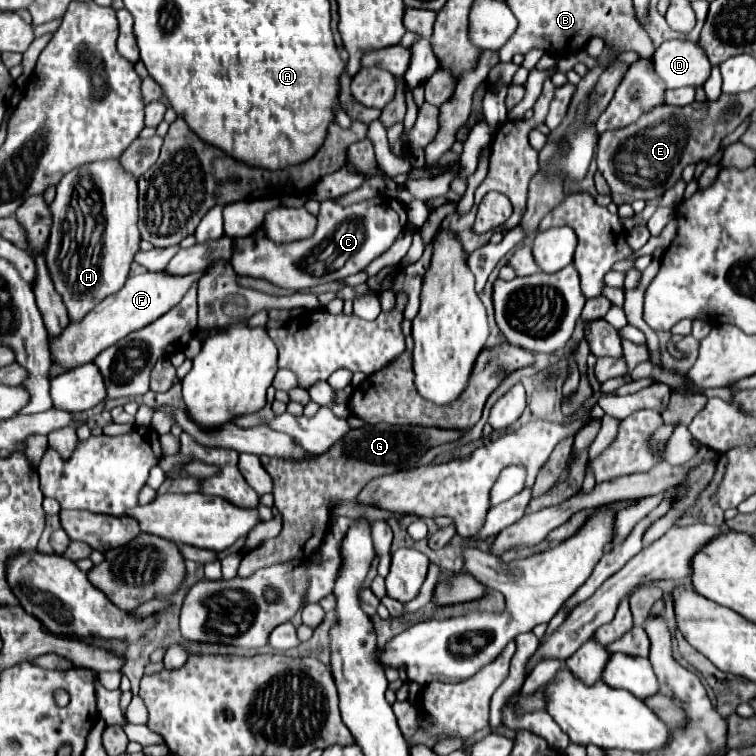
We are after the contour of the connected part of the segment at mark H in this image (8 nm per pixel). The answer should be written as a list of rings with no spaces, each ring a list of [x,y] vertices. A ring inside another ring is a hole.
[[[102,160],[82,166],[80,170],[74,170],[68,176],[64,176],[64,180],[58,184],[56,198],[50,204],[52,228],[44,258],[54,288],[66,304],[70,322],[80,322],[86,316],[86,312],[90,312],[106,296],[118,292],[126,282],[130,264],[134,262],[134,256],[140,250],[142,240],[138,230],[136,196],[136,180],[124,168],[120,168],[118,160]],[[84,174],[92,178],[94,190],[100,194],[100,210],[92,212],[92,216],[88,218],[80,218],[80,214],[70,214],[74,186]]]

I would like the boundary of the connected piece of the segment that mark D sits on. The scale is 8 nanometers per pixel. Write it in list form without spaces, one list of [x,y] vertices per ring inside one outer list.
[[[668,40],[656,48],[654,68],[666,88],[682,88],[702,86],[710,76],[712,64],[700,44],[690,40]]]

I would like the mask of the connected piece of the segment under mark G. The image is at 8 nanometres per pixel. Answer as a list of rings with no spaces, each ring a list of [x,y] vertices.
[[[368,424],[364,428],[352,430],[334,444],[334,448],[326,454],[320,454],[318,460],[294,464],[288,460],[278,460],[270,456],[262,456],[260,462],[264,470],[274,480],[274,502],[278,512],[284,518],[282,532],[260,544],[258,548],[246,552],[242,556],[238,576],[250,576],[260,568],[282,564],[292,558],[308,560],[322,544],[328,522],[332,516],[330,502],[352,502],[358,492],[372,480],[384,474],[394,474],[414,466],[430,448],[456,442],[462,438],[462,430],[444,430],[444,428],[426,428],[426,426],[392,426],[392,424]]]

